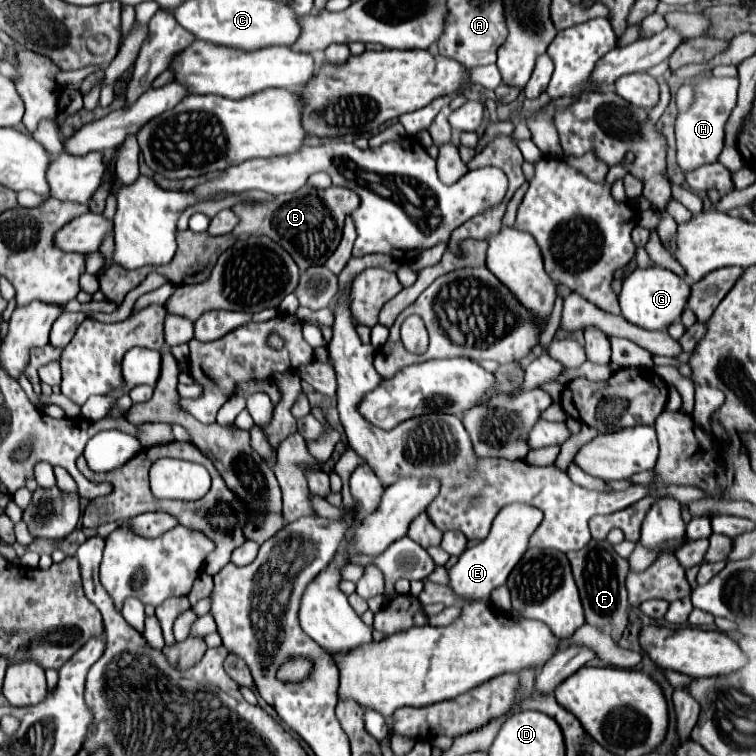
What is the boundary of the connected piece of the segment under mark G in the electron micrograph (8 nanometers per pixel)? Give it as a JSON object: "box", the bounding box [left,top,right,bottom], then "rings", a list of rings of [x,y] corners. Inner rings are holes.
{"box":[620,265,690,331],"rings":[[[656,265],[650,269],[634,269],[624,279],[620,293],[620,309],[630,323],[650,331],[660,331],[668,329],[676,319],[680,319],[688,297],[690,297],[690,285],[672,271]]]}

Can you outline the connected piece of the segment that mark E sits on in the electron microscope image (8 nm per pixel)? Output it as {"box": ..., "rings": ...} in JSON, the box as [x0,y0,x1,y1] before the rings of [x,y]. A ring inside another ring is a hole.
{"box":[448,503,542,601],"rings":[[[510,503],[510,505],[502,507],[492,523],[490,535],[484,541],[480,541],[478,545],[468,547],[460,555],[458,563],[448,571],[450,587],[454,589],[454,593],[476,599],[476,601],[488,601],[492,589],[506,583],[510,571],[520,561],[520,557],[526,553],[528,539],[536,531],[540,521],[542,521],[542,511],[534,505]]]}

